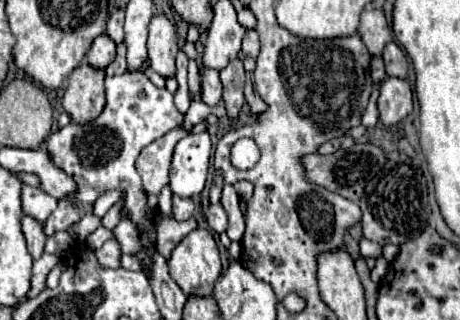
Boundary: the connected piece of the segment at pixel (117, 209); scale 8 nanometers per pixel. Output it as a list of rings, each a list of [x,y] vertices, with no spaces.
[[[120,201],[120,203],[114,203],[114,205],[110,207],[110,211],[102,217],[102,225],[108,227],[108,229],[114,229],[124,217],[128,217],[128,213],[126,213],[122,201]]]

